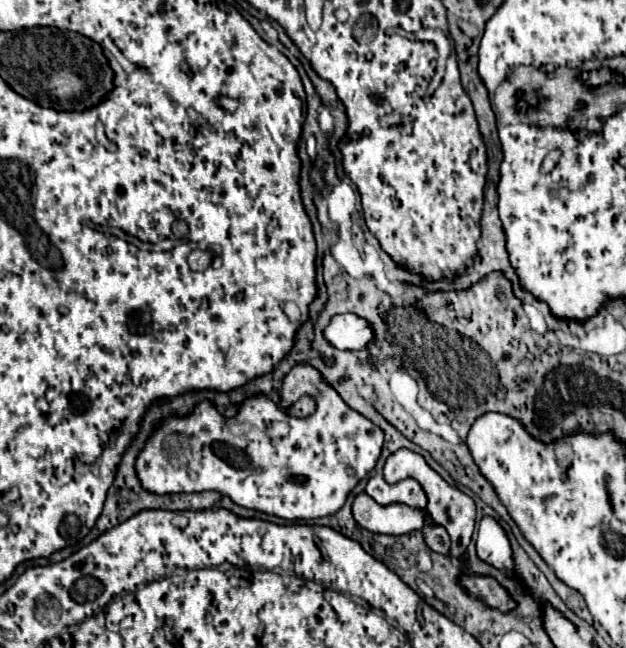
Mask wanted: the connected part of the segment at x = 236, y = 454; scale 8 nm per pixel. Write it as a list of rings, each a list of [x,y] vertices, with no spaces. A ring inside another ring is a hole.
[[[322,380],[320,396],[316,396],[316,412],[308,418],[292,418],[284,414],[270,398],[260,396],[246,400],[240,414],[226,418],[210,402],[200,402],[192,416],[170,418],[146,442],[136,458],[136,472],[148,492],[176,494],[176,492],[204,492],[218,490],[238,506],[274,514],[284,520],[312,520],[330,516],[342,508],[350,490],[362,480],[378,462],[384,432],[362,414],[344,404],[338,392]]]

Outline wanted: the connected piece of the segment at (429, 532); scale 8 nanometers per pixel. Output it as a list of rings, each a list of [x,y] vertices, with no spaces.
[[[422,528],[424,532],[424,538],[426,538],[426,544],[430,550],[438,552],[438,554],[444,554],[448,556],[450,554],[450,536],[448,532],[444,532],[444,528]]]

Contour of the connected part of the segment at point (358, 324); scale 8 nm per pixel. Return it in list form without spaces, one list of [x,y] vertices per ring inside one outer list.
[[[358,314],[334,316],[324,334],[328,342],[340,350],[364,350],[374,340],[372,324]]]

